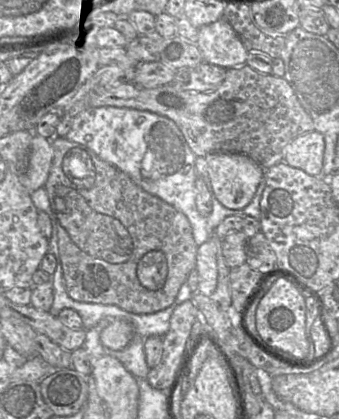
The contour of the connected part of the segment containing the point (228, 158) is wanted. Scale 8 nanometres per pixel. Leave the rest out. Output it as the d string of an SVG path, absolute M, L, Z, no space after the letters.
M213 152L203 158L214 198L229 209L245 208L264 180L265 168L239 153Z

